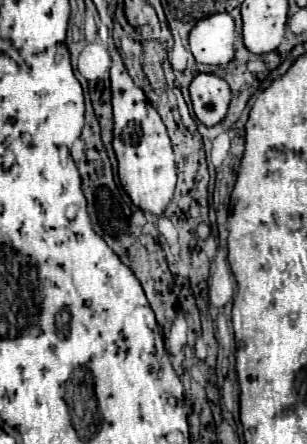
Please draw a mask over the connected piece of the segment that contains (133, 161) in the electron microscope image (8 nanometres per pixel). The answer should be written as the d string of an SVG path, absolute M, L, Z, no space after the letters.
M110 51L110 87L114 106L114 152L118 161L118 176L125 192L132 202L150 214L162 216L166 206L174 196L176 188L176 162L172 144L162 124L162 118L150 102L146 102L144 92L135 86L127 72L121 54Z

